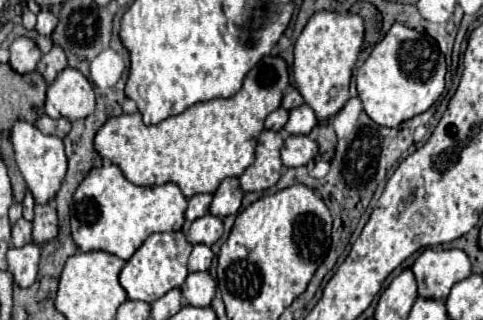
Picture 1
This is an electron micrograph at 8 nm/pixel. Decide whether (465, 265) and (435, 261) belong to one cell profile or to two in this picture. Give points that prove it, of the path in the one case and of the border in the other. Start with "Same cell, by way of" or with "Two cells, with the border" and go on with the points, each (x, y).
Same cell, by way of (443, 258)

